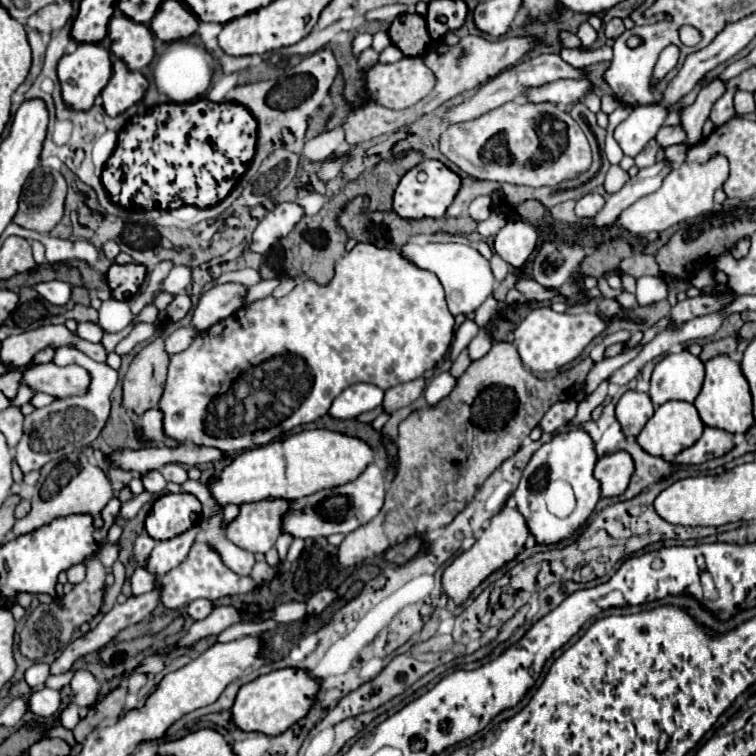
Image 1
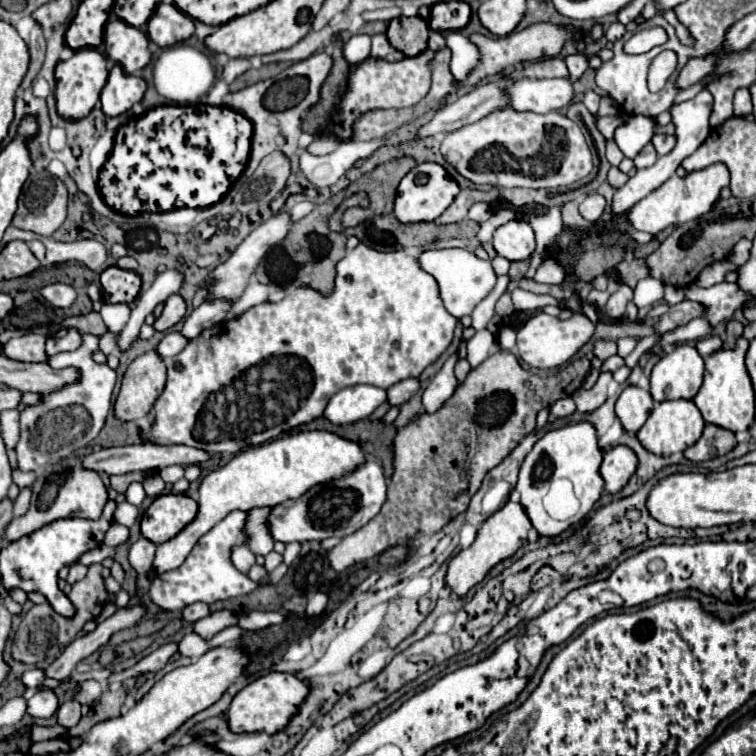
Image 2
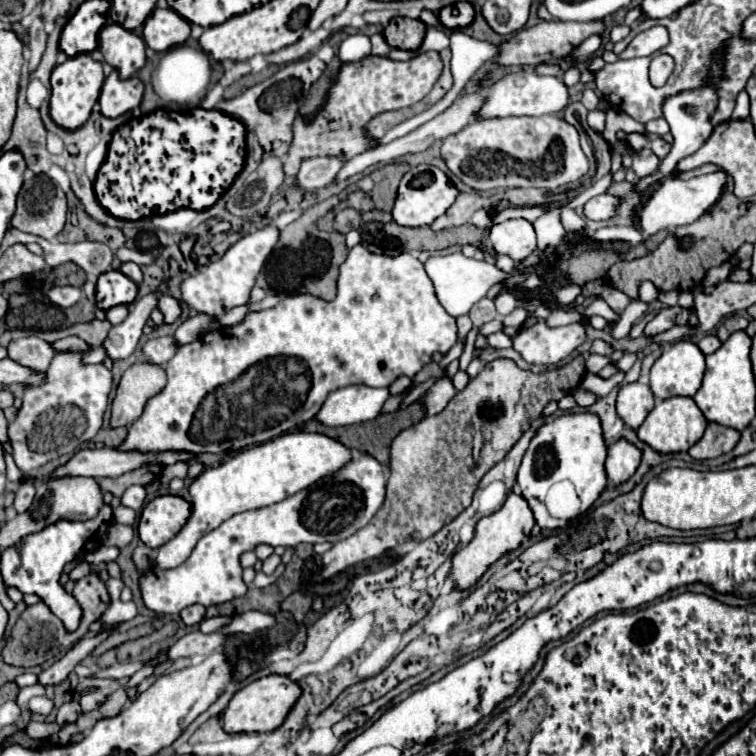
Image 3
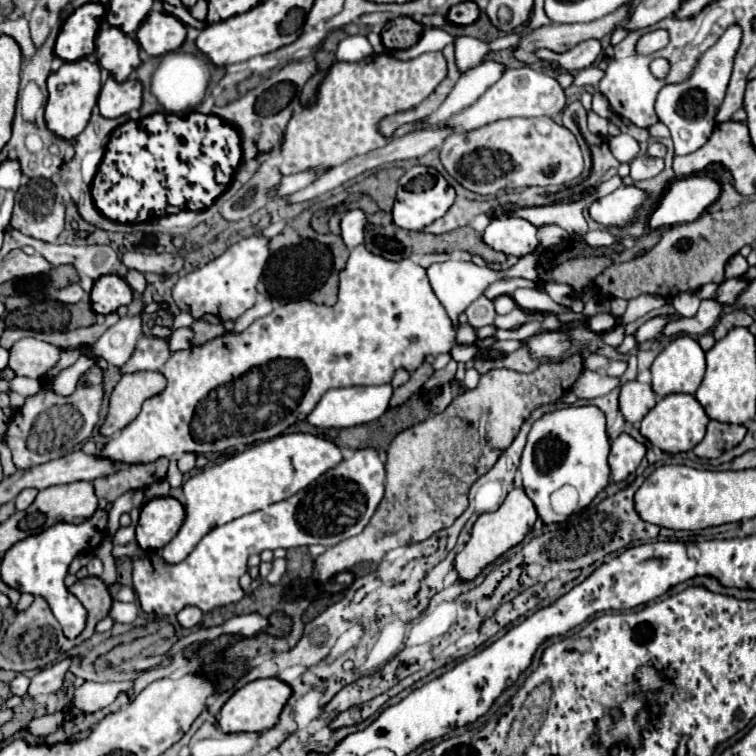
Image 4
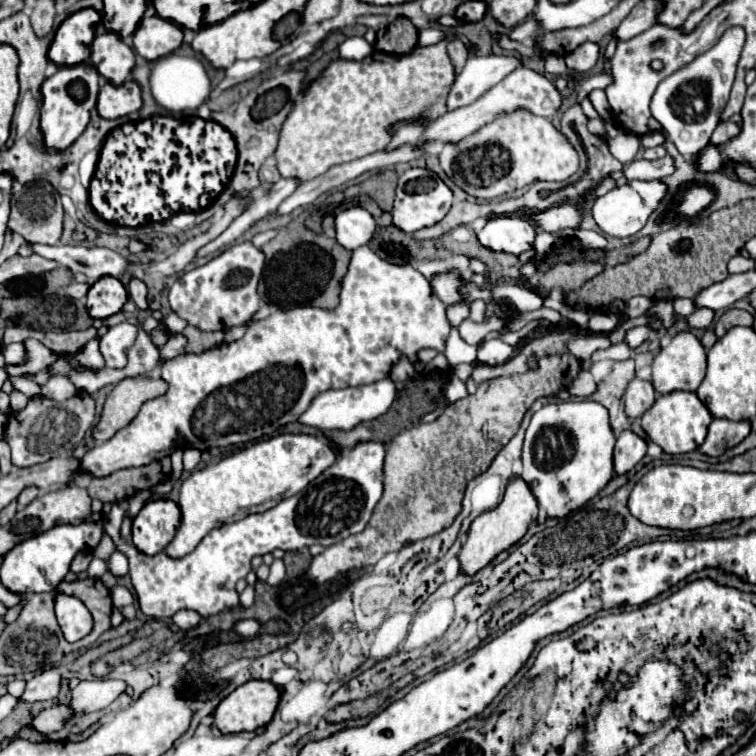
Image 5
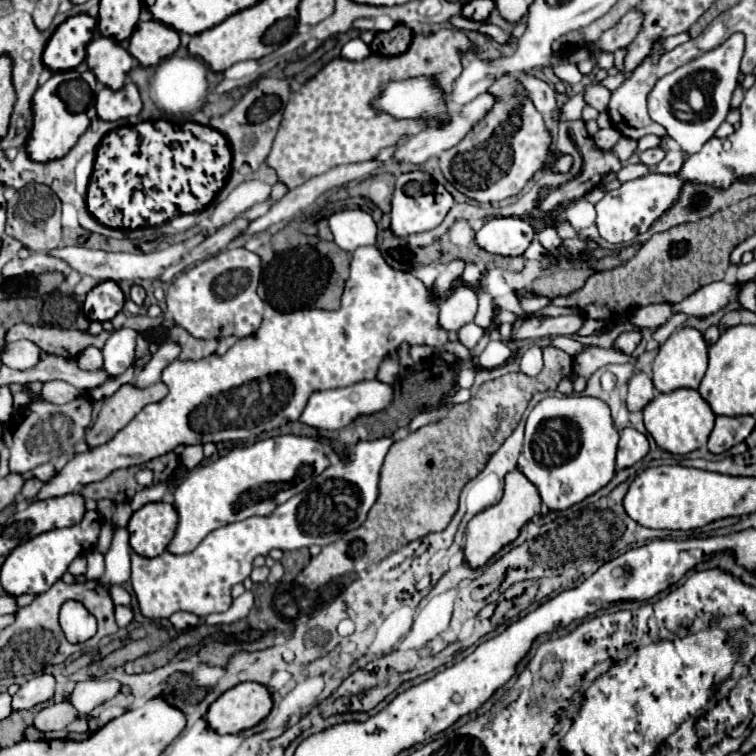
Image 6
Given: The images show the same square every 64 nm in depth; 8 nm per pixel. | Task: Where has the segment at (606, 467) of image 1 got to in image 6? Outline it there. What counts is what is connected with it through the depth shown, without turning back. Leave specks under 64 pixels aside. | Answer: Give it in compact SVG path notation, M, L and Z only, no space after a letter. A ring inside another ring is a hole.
M626 428L620 432L618 454L616 454L616 468L630 468L638 460L648 454L648 438L634 428Z

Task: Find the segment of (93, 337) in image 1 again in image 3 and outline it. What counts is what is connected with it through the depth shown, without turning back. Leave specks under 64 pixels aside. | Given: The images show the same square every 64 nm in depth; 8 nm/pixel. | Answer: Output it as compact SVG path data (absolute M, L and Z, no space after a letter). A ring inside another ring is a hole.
M86 352L56 354L48 366L48 382L26 390L18 418L8 428L14 462L22 472L36 472L46 462L76 452L98 434L112 390L112 372L104 364L84 364L84 354Z

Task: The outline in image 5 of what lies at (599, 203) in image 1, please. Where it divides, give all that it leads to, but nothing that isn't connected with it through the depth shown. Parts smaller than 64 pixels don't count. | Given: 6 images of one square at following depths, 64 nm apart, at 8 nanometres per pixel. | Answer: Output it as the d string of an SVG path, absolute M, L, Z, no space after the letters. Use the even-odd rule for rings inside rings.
M658 180L652 182L628 182L624 186L618 186L614 190L610 190L606 196L598 198L592 206L592 218L596 220L596 224L600 226L600 230L608 236L632 236L636 234L648 220L648 216L652 214L652 210L656 210L658 202L666 196L666 186Z

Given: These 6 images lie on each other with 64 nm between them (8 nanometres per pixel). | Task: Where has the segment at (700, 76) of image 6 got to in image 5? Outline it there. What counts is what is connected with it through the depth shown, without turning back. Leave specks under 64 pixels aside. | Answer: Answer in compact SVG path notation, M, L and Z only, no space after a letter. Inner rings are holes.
M732 26L708 52L696 56L694 62L674 72L672 76L664 78L662 84L658 86L652 98L650 110L652 110L652 116L668 132L668 138L674 142L680 154L698 154L702 148L708 146L710 136L720 122L722 108L728 102L742 46L744 46L744 30L740 26ZM696 98L700 98L706 104L704 112L694 110L692 102Z

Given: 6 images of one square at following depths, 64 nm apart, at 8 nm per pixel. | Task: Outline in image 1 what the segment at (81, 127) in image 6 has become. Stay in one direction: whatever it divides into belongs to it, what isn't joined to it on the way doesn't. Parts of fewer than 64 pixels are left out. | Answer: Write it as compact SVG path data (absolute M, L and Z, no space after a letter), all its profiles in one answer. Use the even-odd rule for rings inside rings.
M84 42L72 54L62 56L62 60L58 64L58 76L60 76L60 84L62 84L64 102L74 110L88 110L112 76L110 52L106 48L102 48L102 44Z

